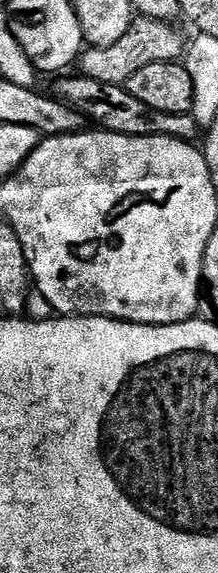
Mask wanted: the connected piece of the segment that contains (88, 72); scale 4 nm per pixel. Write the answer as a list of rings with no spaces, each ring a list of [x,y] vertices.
[[[142,18],[132,19],[129,30],[113,46],[104,48],[88,47],[80,55],[77,68],[82,75],[89,78],[97,78],[97,82],[109,82],[110,84],[126,85],[137,70],[150,66],[153,62],[178,61],[185,52],[185,40],[179,37],[179,32],[168,21],[145,20]]]

